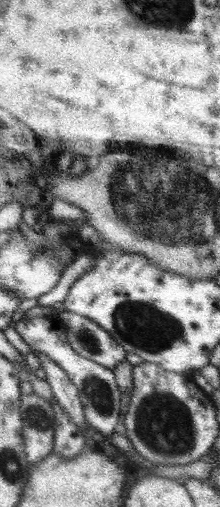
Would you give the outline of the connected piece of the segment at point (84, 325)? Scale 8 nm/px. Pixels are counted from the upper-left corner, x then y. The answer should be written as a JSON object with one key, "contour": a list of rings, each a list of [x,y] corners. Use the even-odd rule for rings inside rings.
{"contour":[[[64,311],[58,318],[67,335],[68,343],[78,355],[114,370],[124,362],[126,352],[110,334],[90,318]]]}

